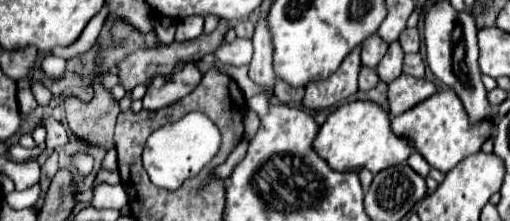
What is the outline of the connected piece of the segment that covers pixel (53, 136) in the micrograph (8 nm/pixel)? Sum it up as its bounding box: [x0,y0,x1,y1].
[40,119,66,149]

